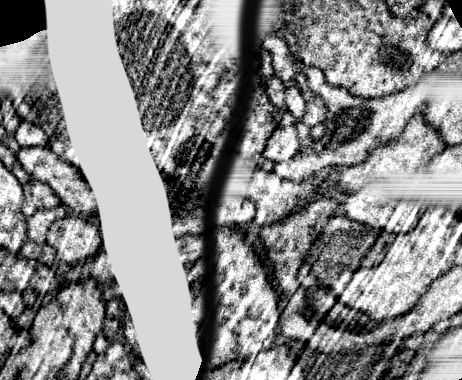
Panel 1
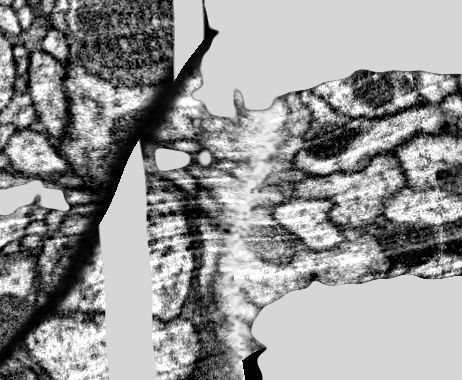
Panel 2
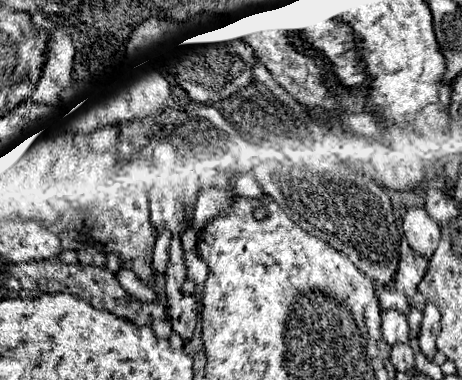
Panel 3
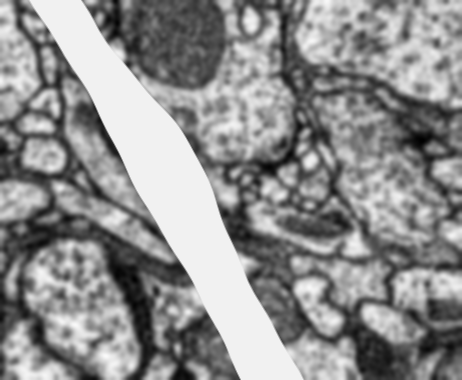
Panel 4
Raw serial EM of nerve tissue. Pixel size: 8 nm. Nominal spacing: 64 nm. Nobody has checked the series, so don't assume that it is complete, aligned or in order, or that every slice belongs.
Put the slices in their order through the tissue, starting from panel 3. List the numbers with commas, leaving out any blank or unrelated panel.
3, 4, 1, 2

